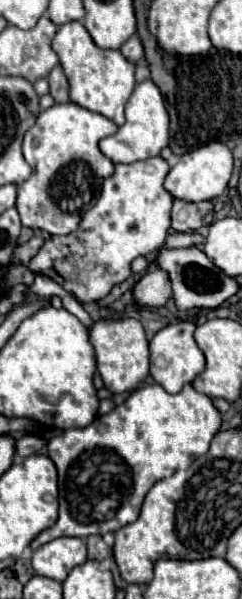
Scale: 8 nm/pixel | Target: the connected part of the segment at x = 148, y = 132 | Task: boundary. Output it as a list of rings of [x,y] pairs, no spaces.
[[[147,79],[135,85],[135,91],[125,105],[125,123],[119,127],[115,135],[105,137],[99,143],[99,149],[113,163],[133,163],[139,159],[157,157],[159,151],[167,145],[169,145],[169,115],[165,109],[165,101],[163,95],[159,93],[159,87],[151,79]]]

